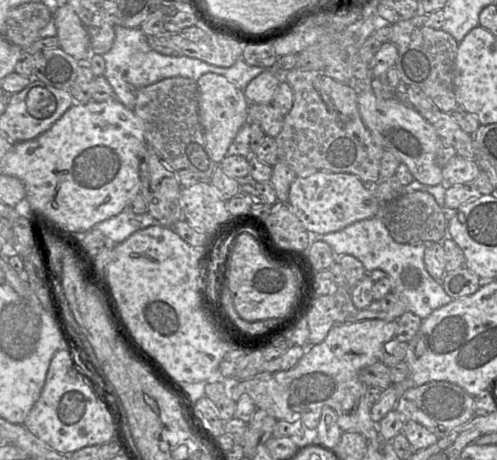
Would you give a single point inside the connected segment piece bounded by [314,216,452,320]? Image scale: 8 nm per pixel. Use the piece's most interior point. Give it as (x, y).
(369, 240)

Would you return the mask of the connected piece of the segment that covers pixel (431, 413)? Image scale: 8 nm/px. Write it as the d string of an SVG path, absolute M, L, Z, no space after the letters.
M433 381L406 390L399 398L395 410L405 420L415 421L438 438L442 438L456 427L469 422L474 416L474 397L461 387L447 381Z

